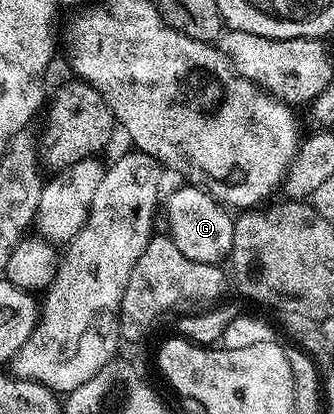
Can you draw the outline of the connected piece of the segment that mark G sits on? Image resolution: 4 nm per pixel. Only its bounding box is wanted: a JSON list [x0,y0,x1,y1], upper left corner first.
[164,184,234,263]

